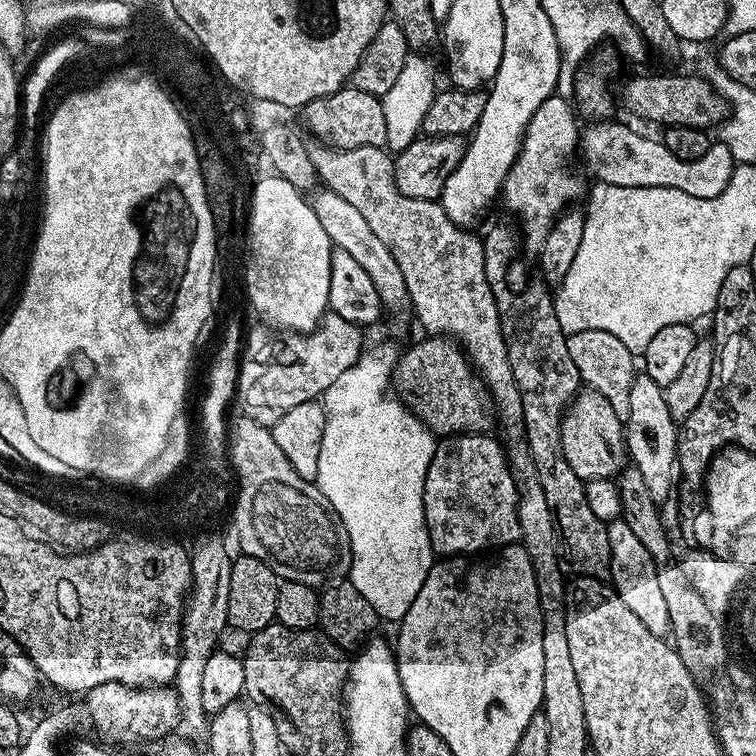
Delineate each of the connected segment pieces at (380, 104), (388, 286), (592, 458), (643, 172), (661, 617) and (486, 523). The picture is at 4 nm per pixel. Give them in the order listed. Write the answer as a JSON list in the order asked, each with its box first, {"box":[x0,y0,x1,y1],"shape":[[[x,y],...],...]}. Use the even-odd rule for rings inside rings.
[{"box":[302,86,386,148],"shape":[[[351,86],[339,88],[334,94],[305,104],[302,109],[304,124],[317,136],[319,143],[334,148],[357,148],[370,146],[384,148],[386,144],[386,114],[384,101],[366,90]]]},{"box":[310,190,410,335],"shape":[[[327,190],[317,191],[316,194],[316,197],[311,197],[310,203],[318,222],[322,222],[322,230],[326,230],[333,246],[339,251],[350,254],[350,258],[354,258],[354,262],[358,262],[358,266],[362,266],[362,270],[366,270],[366,274],[370,274],[370,282],[374,282],[374,290],[378,290],[381,305],[387,311],[389,308],[390,311],[396,312],[392,316],[393,334],[406,335],[409,313],[400,311],[403,308],[407,309],[410,301],[406,290],[406,278],[402,278],[402,270],[398,270],[398,262],[394,262],[394,254],[390,254],[386,242],[382,242],[382,238],[378,238],[378,234],[374,234],[374,230],[370,230],[366,218],[362,218],[360,211],[355,206],[350,206],[350,202],[346,202],[346,198],[338,198],[338,194]]]},{"box":[560,387,628,482],"shape":[[[589,387],[577,392],[564,411],[560,423],[560,445],[566,462],[570,462],[570,470],[574,470],[574,474],[585,482],[598,478],[613,479],[628,460],[625,421],[614,414],[610,402],[606,402],[602,394]]]},{"box":[579,123,736,200],"shape":[[[589,123],[580,138],[579,151],[582,156],[584,152],[584,164],[599,183],[623,188],[669,188],[682,190],[682,194],[693,198],[713,200],[726,189],[736,170],[736,160],[722,143],[712,143],[702,158],[680,160],[659,139],[651,140],[624,124],[612,123]]]},{"box":[607,518,670,637],"shape":[[[623,518],[607,521],[608,537],[610,538],[610,583],[616,593],[626,602],[636,617],[642,621],[642,626],[650,630],[650,634],[667,637],[670,632],[670,610],[666,610],[666,602],[662,599],[662,589],[658,586],[658,570],[654,558],[642,546],[641,540],[626,526]]]},{"box":[422,434,520,558],"shape":[[[488,434],[448,436],[437,443],[430,470],[426,470],[426,482],[422,502],[426,530],[430,534],[430,546],[440,558],[468,558],[471,552],[488,552],[508,547],[520,539],[518,526],[518,502],[520,493],[508,466],[505,453]]]}]

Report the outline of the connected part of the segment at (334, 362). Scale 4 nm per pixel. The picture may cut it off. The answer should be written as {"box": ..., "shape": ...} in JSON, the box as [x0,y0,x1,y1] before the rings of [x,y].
{"box":[235,311,365,426],"shape":[[[334,311],[325,314],[314,331],[307,334],[276,334],[269,344],[269,329],[259,327],[247,329],[239,359],[235,399],[240,400],[239,411],[243,415],[269,426],[276,424],[282,414],[294,410],[294,406],[323,397],[324,391],[345,370],[354,366],[365,347],[360,337],[361,325],[346,322],[346,318]]]}

